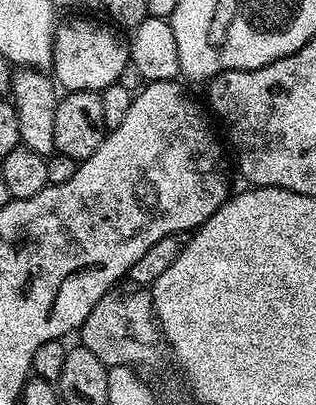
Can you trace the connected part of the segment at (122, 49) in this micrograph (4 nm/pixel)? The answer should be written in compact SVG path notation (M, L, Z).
M75 23L72 27L55 28L55 48L53 49L53 78L64 92L98 91L102 93L109 85L117 83L121 69L129 64L129 43L118 35L118 30L110 26L94 31L87 23Z

